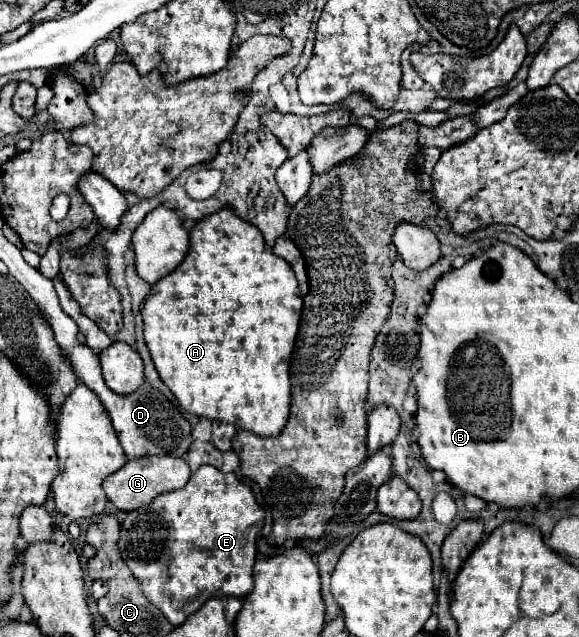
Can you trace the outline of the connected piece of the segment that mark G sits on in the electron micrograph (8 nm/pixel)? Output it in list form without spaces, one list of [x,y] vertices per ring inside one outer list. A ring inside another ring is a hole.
[[[143,456],[143,458],[129,460],[121,470],[107,476],[103,482],[103,488],[105,488],[109,502],[117,510],[129,512],[129,510],[139,510],[141,506],[149,506],[149,502],[153,498],[157,498],[157,494],[165,494],[165,492],[173,492],[173,490],[183,488],[187,484],[189,476],[191,476],[191,470],[183,458]]]

